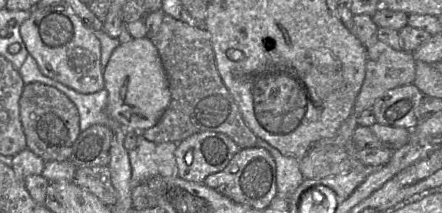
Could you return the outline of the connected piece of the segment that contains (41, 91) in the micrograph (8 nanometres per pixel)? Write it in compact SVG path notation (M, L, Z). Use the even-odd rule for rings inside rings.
M35 82L24 86L19 106L27 148L45 162L69 160L81 133L80 117L74 103L55 87Z

